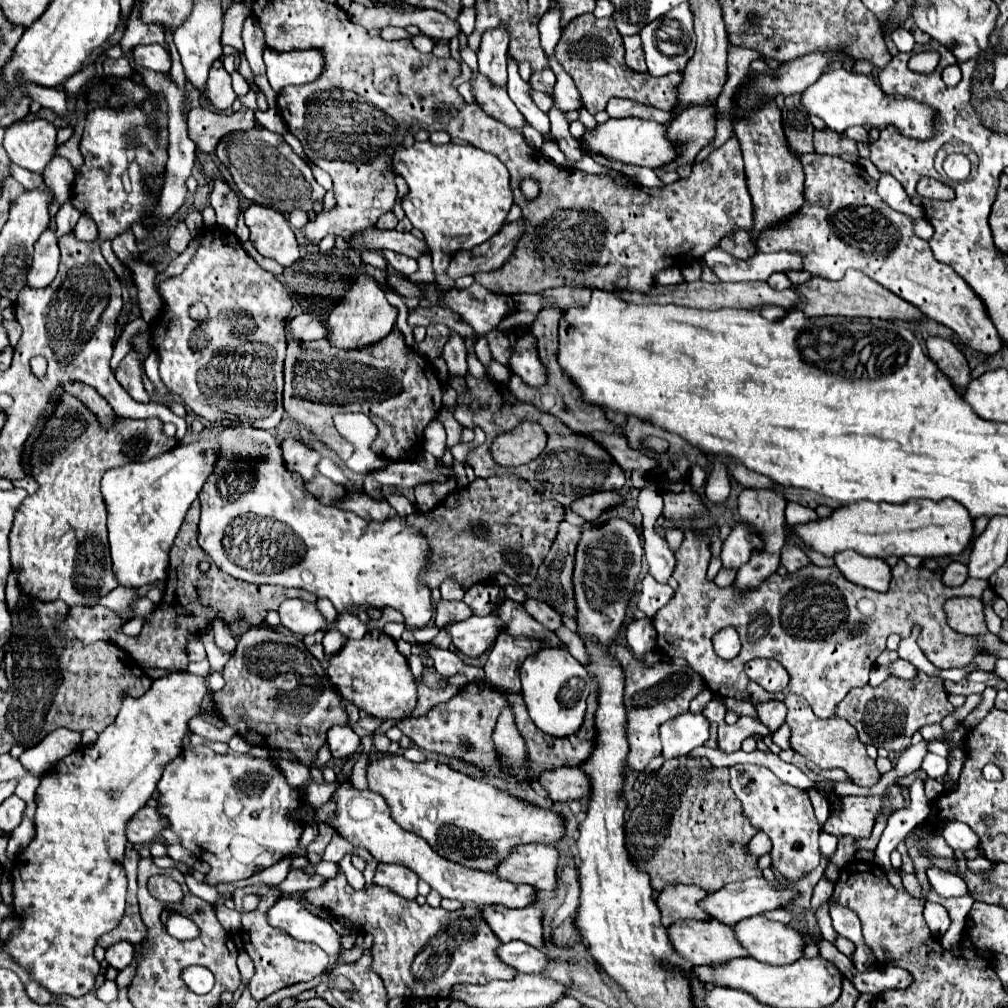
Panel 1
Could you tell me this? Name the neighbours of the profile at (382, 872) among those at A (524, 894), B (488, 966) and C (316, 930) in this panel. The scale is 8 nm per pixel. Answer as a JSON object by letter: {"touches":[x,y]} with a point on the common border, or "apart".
{"A":{"touches":[402,864]},"B":{"touches":[393,892]},"C":"apart"}

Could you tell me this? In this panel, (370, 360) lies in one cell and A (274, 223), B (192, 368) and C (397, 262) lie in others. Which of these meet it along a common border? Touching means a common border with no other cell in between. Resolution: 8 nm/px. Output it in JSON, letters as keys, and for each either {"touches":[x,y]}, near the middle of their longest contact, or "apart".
{"A":"apart","B":{"touches":[282,378]},"C":"apart"}

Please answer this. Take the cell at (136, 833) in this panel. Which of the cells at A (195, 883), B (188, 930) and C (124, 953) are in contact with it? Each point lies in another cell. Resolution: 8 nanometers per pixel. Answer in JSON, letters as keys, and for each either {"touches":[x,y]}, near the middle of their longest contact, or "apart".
{"A":"apart","B":"apart","C":"apart"}

